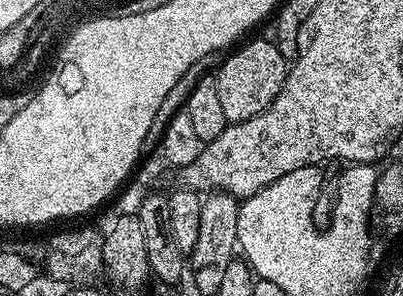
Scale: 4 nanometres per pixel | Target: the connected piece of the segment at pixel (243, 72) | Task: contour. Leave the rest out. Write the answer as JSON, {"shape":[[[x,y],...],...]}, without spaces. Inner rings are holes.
{"shape":[[[272,40],[248,41],[244,42],[246,45],[242,49],[234,48],[228,54],[230,57],[226,56],[215,70],[219,104],[223,106],[223,115],[229,123],[246,121],[259,115],[259,111],[266,109],[275,95],[279,95],[285,82],[287,62],[276,44]]]}

